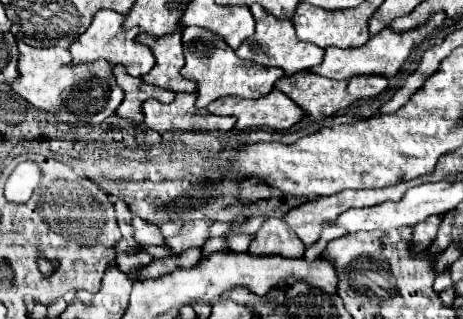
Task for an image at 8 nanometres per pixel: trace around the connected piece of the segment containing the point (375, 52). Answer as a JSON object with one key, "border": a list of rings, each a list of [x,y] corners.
{"border":[[[386,27],[378,35],[370,37],[370,41],[362,47],[356,47],[356,49],[328,47],[324,53],[324,61],[308,71],[316,73],[320,77],[328,77],[328,79],[350,79],[350,77],[358,77],[358,75],[382,75],[382,77],[390,79],[402,69],[404,61],[408,59],[410,51],[414,49],[414,45],[420,45],[430,33],[434,33],[434,31],[432,29],[428,31],[426,27],[418,27],[418,29],[406,31],[406,33],[392,33]]]}

